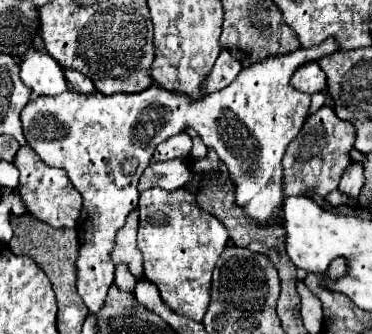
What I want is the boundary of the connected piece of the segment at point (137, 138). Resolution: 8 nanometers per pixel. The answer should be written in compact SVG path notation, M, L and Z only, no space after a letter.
M333 37L323 41L315 47L299 47L297 51L291 51L287 55L267 57L263 61L257 61L249 67L243 67L237 79L227 85L221 91L209 93L203 101L187 101L187 97L179 97L179 93L167 93L165 89L157 89L151 85L143 93L117 93L117 95L103 95L99 91L81 95L75 91L65 91L61 95L53 97L37 97L27 103L27 107L21 113L23 123L23 135L29 143L29 147L51 167L61 167L67 171L69 179L73 181L75 189L83 197L83 209L77 221L77 233L79 233L79 257L75 261L77 269L77 293L85 301L91 313L97 313L107 297L109 287L113 285L115 277L115 263L111 261L111 251L115 249L115 237L117 231L125 225L127 215L137 209L137 183L147 165L151 163L153 151L159 143L167 141L169 137L181 133L185 127L193 127L203 143L211 147L219 159L227 165L231 179L235 181L235 195L239 205L245 209L249 217L259 221L259 225L267 225L271 217L283 215L283 199L285 193L281 189L283 185L283 167L281 159L287 149L287 145L297 137L301 131L307 109L309 109L309 95L299 93L295 87L291 87L291 77L295 69L309 61L319 61L327 55L333 55L339 51L339 45Z

